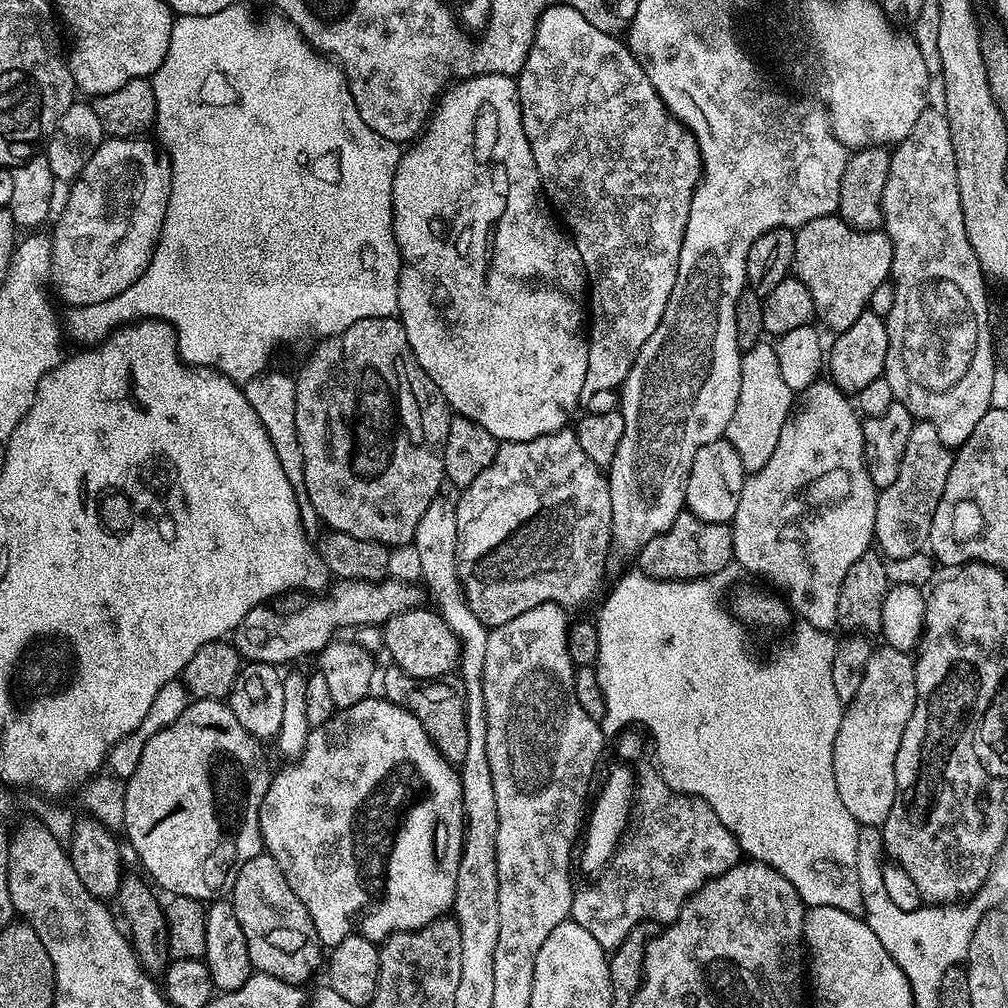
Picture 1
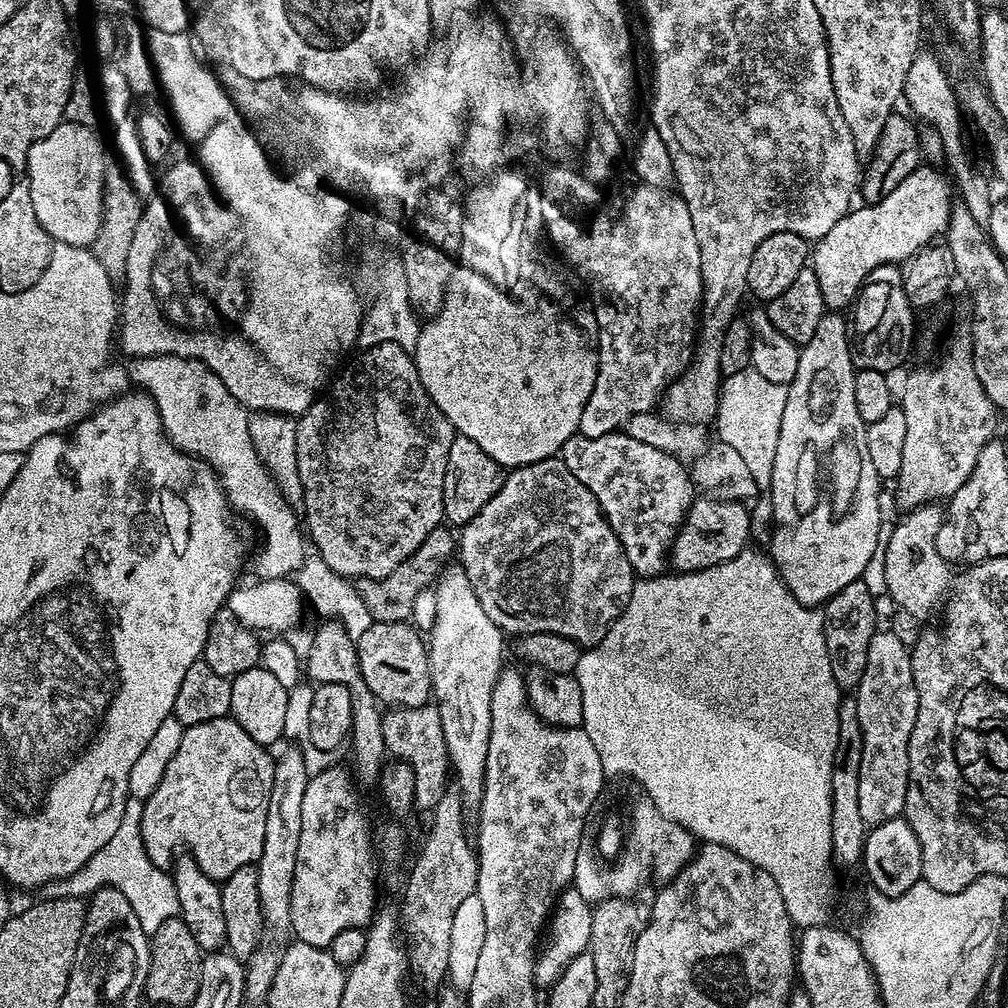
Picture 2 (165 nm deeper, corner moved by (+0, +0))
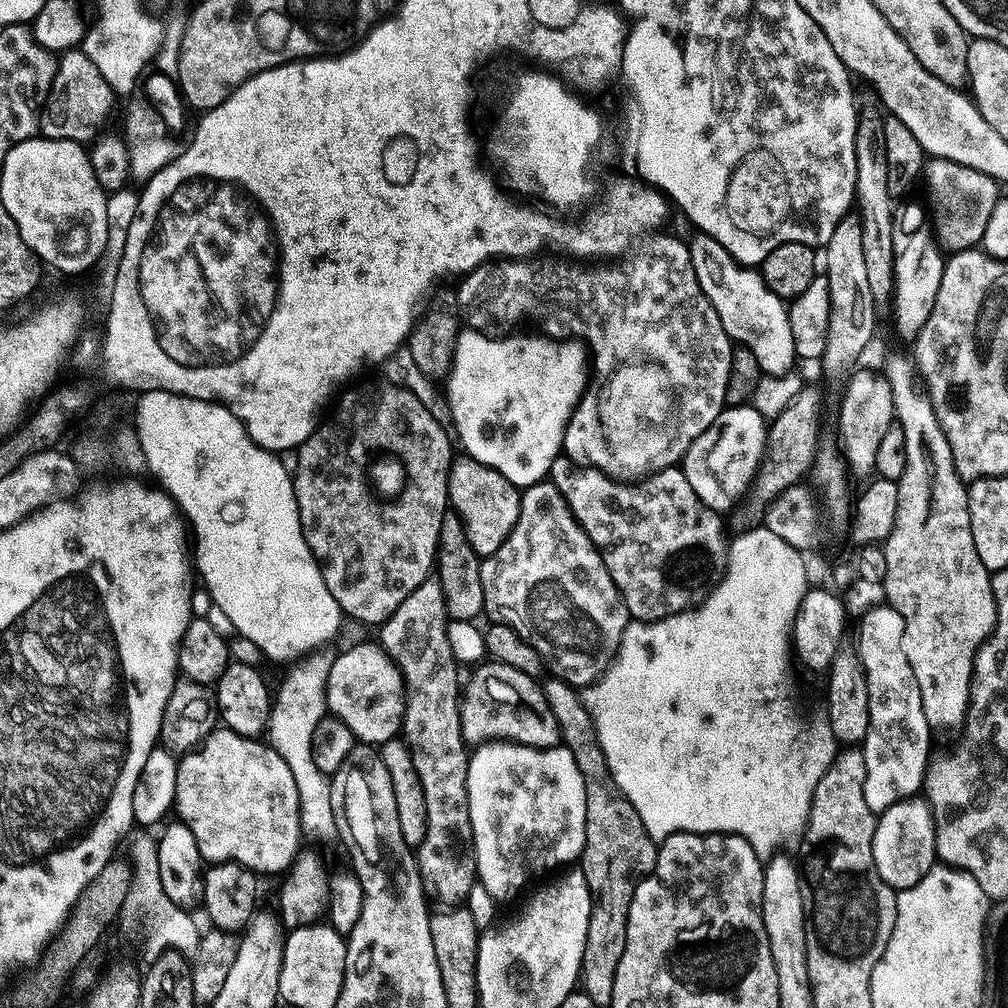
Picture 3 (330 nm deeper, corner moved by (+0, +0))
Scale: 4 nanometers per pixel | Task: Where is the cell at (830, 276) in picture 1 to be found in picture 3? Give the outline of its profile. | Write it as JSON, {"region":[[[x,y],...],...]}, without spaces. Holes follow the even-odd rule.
{"region":[[[935,158],[925,163],[922,176],[924,180],[928,179],[928,188],[932,194],[936,214],[934,233],[940,247],[949,253],[975,249],[981,243],[995,204],[1002,197],[1001,185],[994,178],[982,174],[982,170]]]}

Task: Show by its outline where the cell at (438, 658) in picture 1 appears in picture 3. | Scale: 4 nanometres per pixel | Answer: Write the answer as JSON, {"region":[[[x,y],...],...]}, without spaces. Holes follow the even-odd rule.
{"region":[[[379,643],[356,644],[337,655],[325,687],[327,711],[344,723],[361,744],[379,746],[401,735],[404,726],[404,680]]]}

